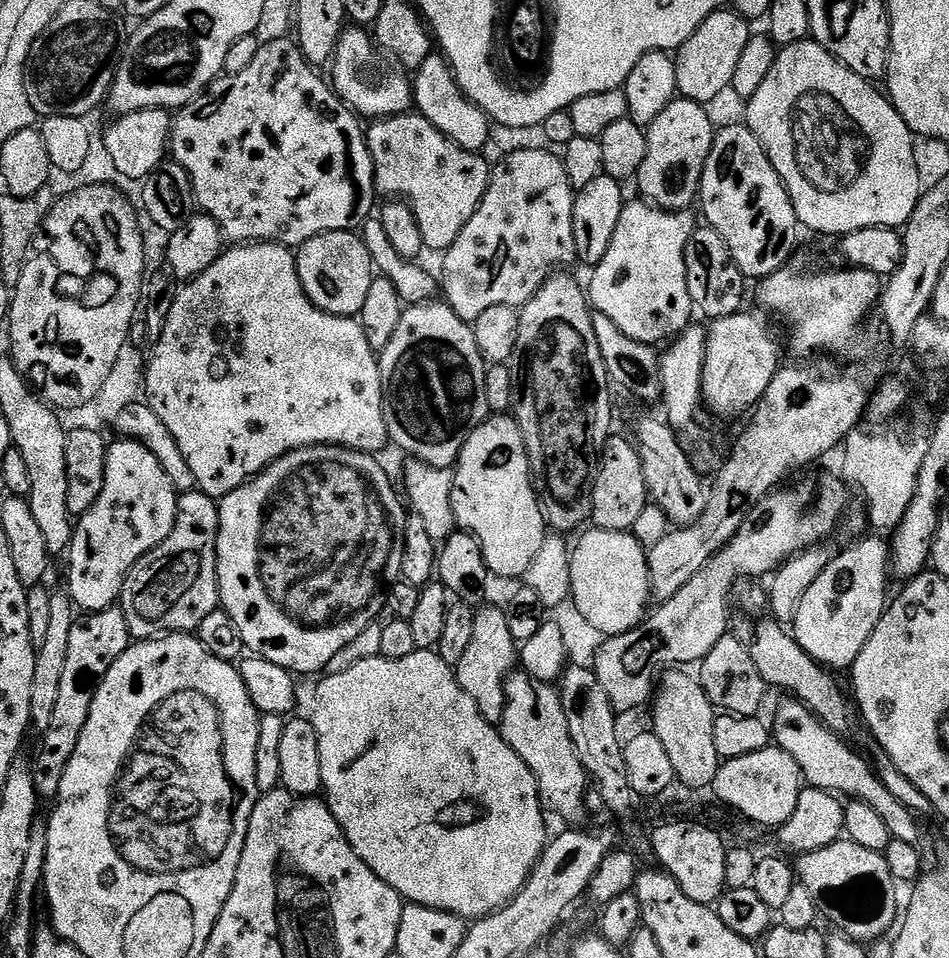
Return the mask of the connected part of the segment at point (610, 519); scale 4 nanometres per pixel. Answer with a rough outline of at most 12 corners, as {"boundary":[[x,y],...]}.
{"boundary":[[608,437],[591,523],[626,532],[650,503],[631,439]]}

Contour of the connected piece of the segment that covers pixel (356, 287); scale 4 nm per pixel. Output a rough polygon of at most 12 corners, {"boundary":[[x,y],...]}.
{"boundary":[[355,231],[299,245],[298,278],[320,309],[359,317],[374,279]]}

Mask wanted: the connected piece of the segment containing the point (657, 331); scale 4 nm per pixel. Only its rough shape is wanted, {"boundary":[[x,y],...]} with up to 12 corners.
{"boundary":[[625,203],[593,309],[643,344],[687,330],[698,221]]}

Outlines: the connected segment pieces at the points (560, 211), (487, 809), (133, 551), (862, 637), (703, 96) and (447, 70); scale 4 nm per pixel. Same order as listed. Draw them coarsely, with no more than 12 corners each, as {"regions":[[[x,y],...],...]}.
{"regions":[[[563,159],[492,168],[443,253],[442,296],[474,322],[519,310],[577,263]],[[435,651],[316,688],[322,792],[409,904],[505,908],[536,776]],[[136,440],[108,446],[102,494],[75,521],[66,591],[119,601],[171,534],[178,493]],[[890,544],[837,551],[796,611],[802,650],[851,669],[889,603]],[[720,8],[675,49],[676,91],[711,105],[754,35]],[[443,55],[415,69],[415,111],[480,154],[494,131]]]}

